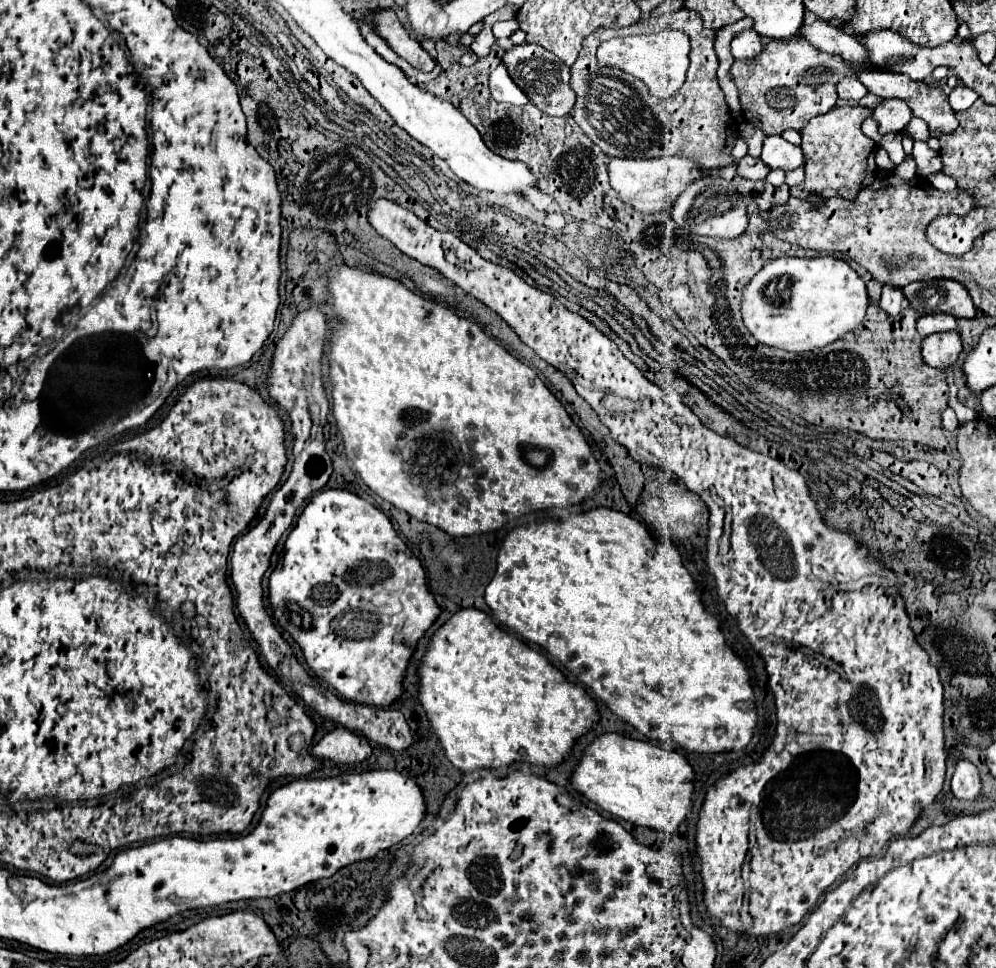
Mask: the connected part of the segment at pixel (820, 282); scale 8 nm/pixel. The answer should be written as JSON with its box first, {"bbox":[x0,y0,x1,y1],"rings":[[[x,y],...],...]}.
{"bbox":[741,257,867,353],"rings":[[[779,257],[769,261],[743,289],[741,313],[747,331],[767,347],[791,353],[821,349],[853,331],[867,311],[863,279],[837,257]]]}

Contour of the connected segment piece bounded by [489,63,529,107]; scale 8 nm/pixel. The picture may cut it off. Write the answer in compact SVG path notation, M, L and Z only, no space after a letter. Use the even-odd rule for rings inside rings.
M499 63L491 75L489 75L489 89L491 89L491 95L497 99L497 101L503 101L503 103L511 103L511 105L527 105L529 103L529 97L513 83L513 79L509 77L507 73L507 67L505 63Z

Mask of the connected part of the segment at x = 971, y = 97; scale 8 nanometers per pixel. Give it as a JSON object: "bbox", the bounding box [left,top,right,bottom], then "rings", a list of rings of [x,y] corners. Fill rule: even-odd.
{"bbox":[949,85,979,111],"rings":[[[957,85],[957,87],[949,93],[949,105],[951,105],[953,111],[965,111],[965,109],[969,109],[977,99],[979,99],[979,95],[977,95],[973,89],[965,87],[965,85]]]}

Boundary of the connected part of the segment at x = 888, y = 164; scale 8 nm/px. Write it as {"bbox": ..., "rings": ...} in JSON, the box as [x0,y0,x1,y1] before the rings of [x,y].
{"bbox":[875,149,895,171],"rings":[[[877,149],[877,155],[875,155],[875,161],[877,161],[877,167],[881,169],[881,171],[893,171],[895,169],[895,163],[889,159],[889,155],[887,155],[887,151],[885,149]]]}

